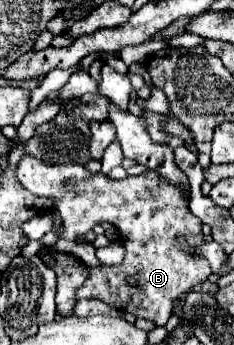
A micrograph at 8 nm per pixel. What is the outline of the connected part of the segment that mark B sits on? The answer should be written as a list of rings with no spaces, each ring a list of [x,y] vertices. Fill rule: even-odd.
[[[24,154],[16,166],[16,178],[32,194],[56,200],[56,210],[63,220],[63,232],[60,238],[74,242],[78,236],[86,235],[89,230],[101,222],[110,222],[120,230],[120,236],[122,236],[122,242],[126,248],[126,256],[124,256],[122,264],[88,268],[90,276],[86,280],[86,284],[78,290],[78,294],[76,294],[78,300],[96,298],[96,300],[102,300],[108,306],[114,306],[114,308],[128,312],[136,318],[146,318],[146,320],[152,320],[156,326],[164,326],[172,314],[174,300],[182,292],[188,292],[192,286],[208,280],[208,276],[212,274],[206,258],[192,254],[192,252],[184,252],[178,246],[178,236],[185,237],[187,241],[203,239],[202,222],[188,210],[188,200],[184,198],[184,194],[180,194],[176,190],[176,186],[160,180],[160,176],[156,176],[154,172],[144,172],[140,176],[126,176],[124,180],[108,180],[104,174],[90,174],[86,168],[82,168],[78,164],[66,164],[66,166],[64,164],[46,164],[44,160]],[[126,276],[136,276],[138,288],[130,288],[126,284]]]

